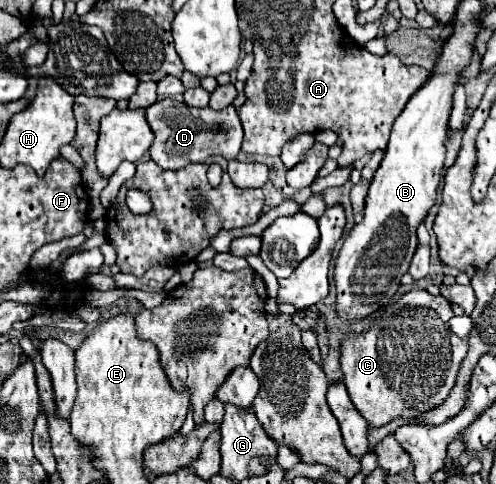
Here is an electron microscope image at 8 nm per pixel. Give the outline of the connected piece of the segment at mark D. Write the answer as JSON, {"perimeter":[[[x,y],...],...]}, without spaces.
{"perimeter":[[[162,99],[154,103],[154,107],[146,109],[146,119],[154,131],[150,157],[162,169],[180,169],[188,163],[202,163],[212,155],[236,159],[236,155],[240,153],[242,123],[232,105],[222,111],[214,111],[210,107],[190,107],[182,99]]]}

